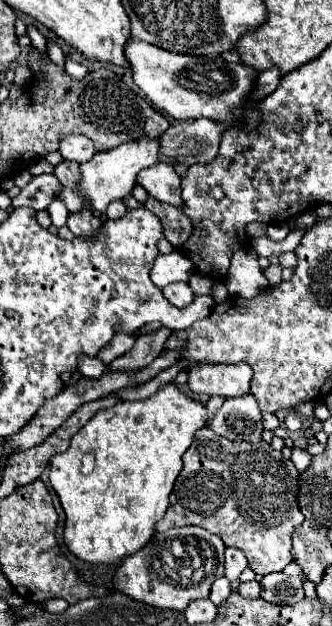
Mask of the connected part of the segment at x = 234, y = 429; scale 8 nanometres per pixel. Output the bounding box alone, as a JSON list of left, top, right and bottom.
[210,396,262,442]

